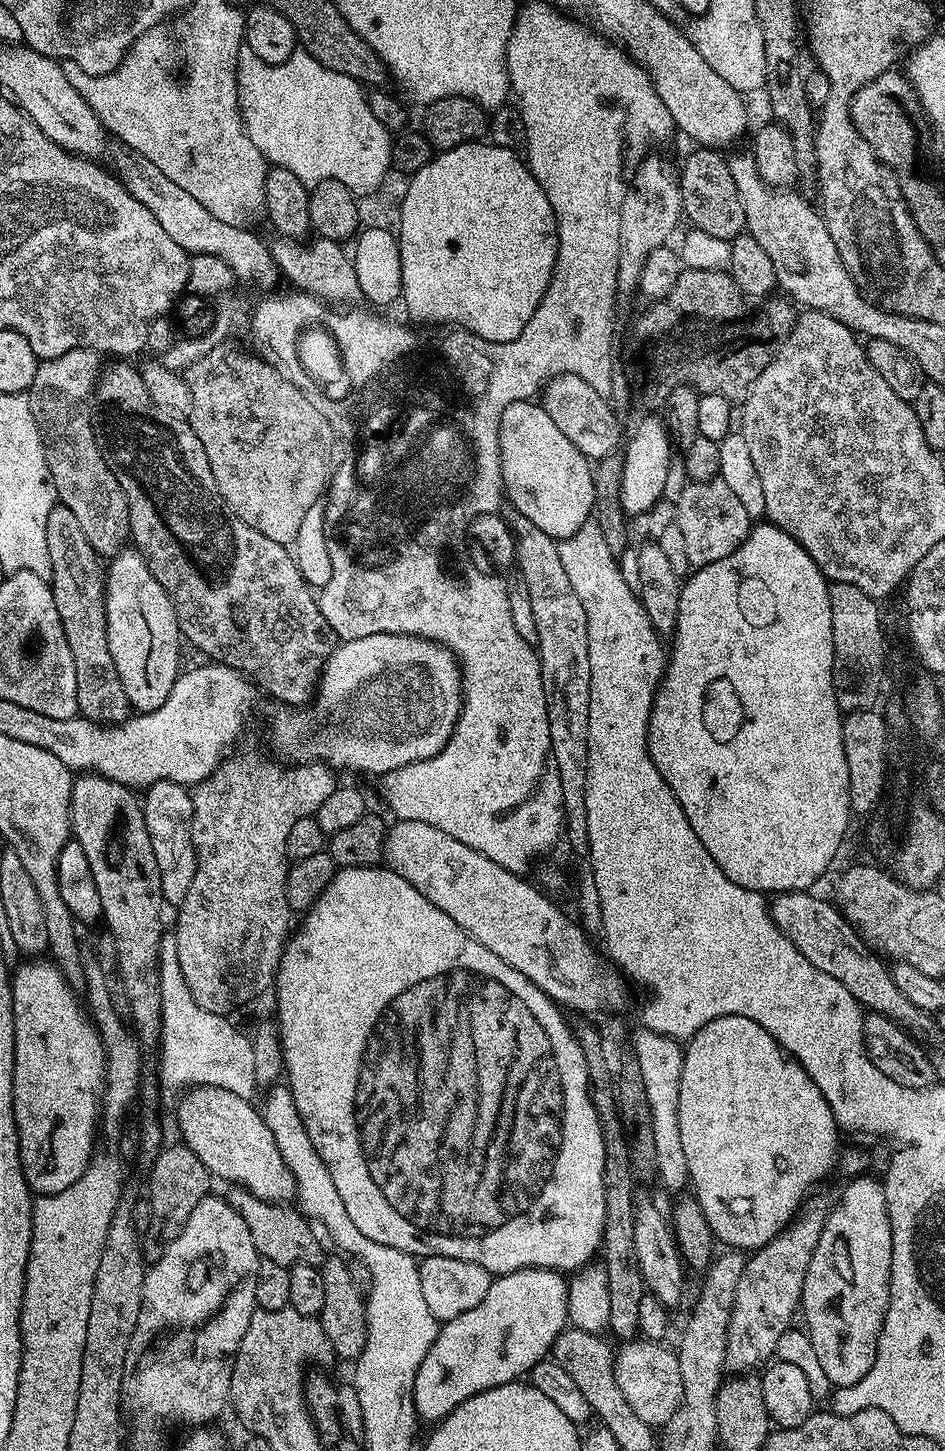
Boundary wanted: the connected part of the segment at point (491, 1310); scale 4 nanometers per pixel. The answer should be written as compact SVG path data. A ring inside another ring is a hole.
M523 1268L505 1276L495 1277L490 1290L486 1290L486 1298L482 1298L482 1302L478 1302L478 1306L474 1306L474 1310L466 1310L466 1314L458 1314L458 1318L441 1323L440 1333L434 1338L434 1346L430 1346L430 1350L426 1350L426 1358L422 1358L422 1366L418 1366L414 1378L414 1406L416 1407L417 1417L421 1421L439 1422L445 1416L449 1416L458 1406L462 1406L462 1402L474 1398L474 1394L482 1394L494 1386L510 1384L517 1378L527 1377L531 1373L532 1367L551 1353L553 1342L558 1338L558 1334L564 1331L567 1324L568 1280L561 1273L556 1272L553 1268Z

